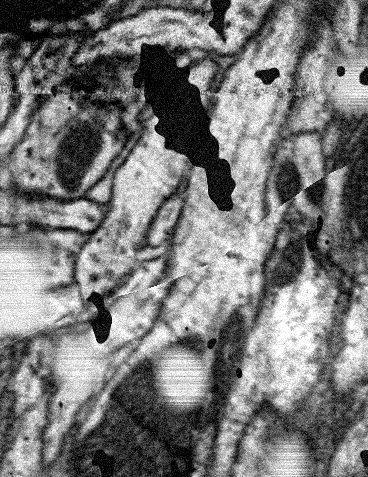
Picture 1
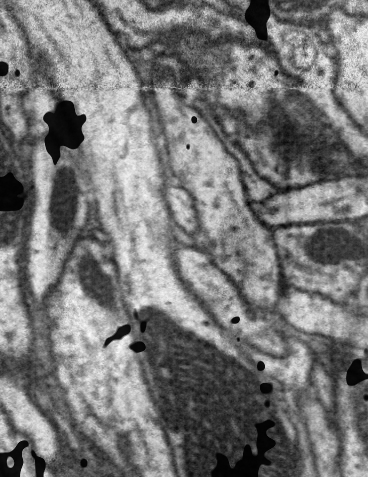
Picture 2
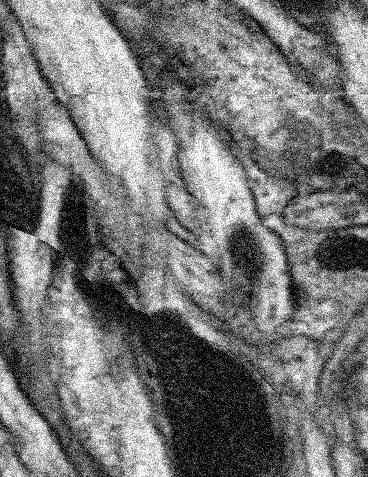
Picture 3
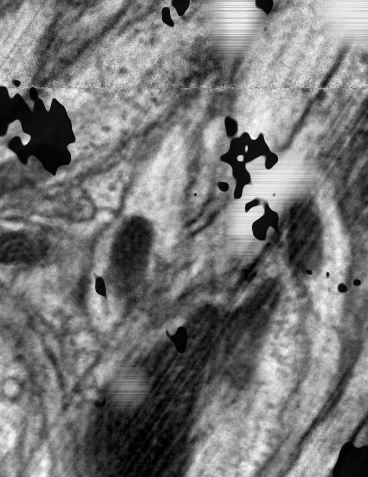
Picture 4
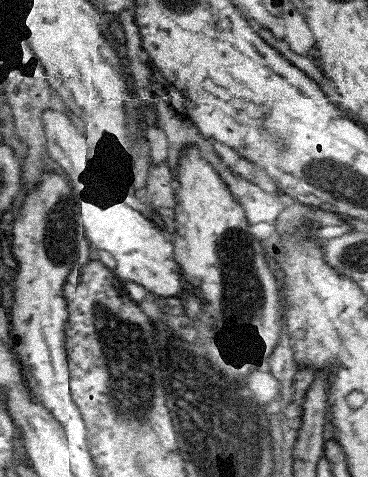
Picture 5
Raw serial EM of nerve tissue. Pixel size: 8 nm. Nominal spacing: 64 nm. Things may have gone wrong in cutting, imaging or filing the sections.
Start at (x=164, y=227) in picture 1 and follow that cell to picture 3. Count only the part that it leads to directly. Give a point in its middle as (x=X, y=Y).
(x=183, y=209)

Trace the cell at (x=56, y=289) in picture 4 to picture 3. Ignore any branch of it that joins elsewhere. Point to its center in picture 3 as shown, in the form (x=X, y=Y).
(x=325, y=309)

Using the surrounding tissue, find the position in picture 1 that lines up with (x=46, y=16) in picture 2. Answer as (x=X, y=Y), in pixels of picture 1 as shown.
(x=309, y=22)

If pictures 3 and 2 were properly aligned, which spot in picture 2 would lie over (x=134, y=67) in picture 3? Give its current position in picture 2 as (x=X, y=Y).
(x=124, y=61)

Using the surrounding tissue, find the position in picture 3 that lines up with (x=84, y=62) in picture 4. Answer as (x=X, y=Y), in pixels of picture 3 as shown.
(x=293, y=68)

